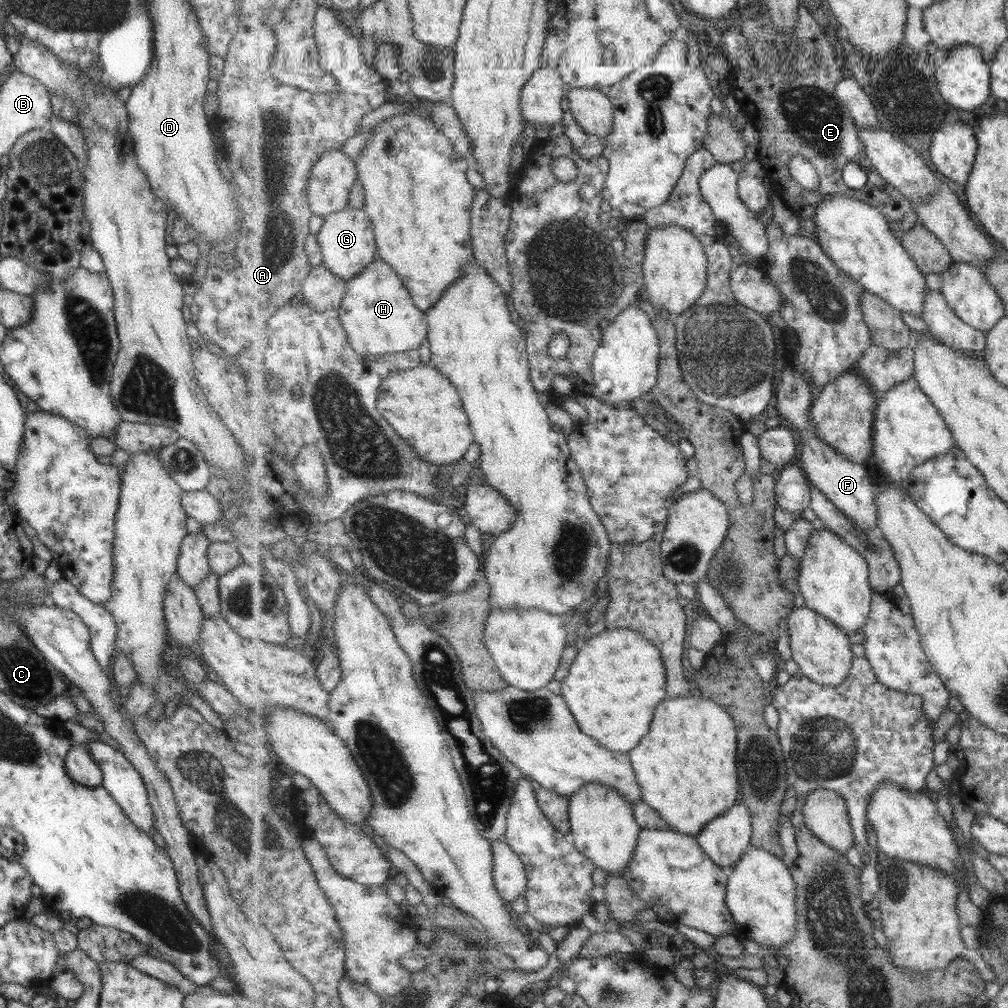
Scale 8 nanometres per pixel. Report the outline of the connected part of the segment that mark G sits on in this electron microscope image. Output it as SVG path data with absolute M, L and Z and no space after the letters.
M346 208L326 216L326 223L317 235L322 248L324 265L339 278L350 281L378 256L378 243L367 211L364 208Z

